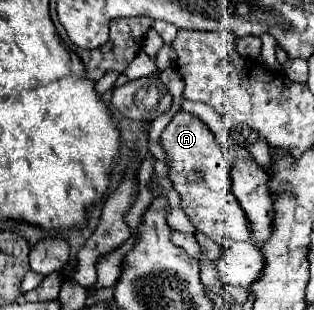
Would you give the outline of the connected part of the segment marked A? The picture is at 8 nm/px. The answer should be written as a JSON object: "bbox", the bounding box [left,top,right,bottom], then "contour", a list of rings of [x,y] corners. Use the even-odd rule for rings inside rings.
{"bbox":[161,110,257,246],"contour":[[[179,110],[163,130],[161,146],[173,160],[169,168],[169,178],[183,200],[183,212],[191,218],[195,228],[219,246],[223,246],[229,240],[245,240],[257,244],[251,236],[253,230],[249,226],[249,218],[245,216],[231,188],[231,162],[227,160],[227,150],[219,144],[219,140],[207,128],[207,124],[203,124],[193,114]],[[195,172],[201,174],[199,182],[189,180],[189,174]]]}

